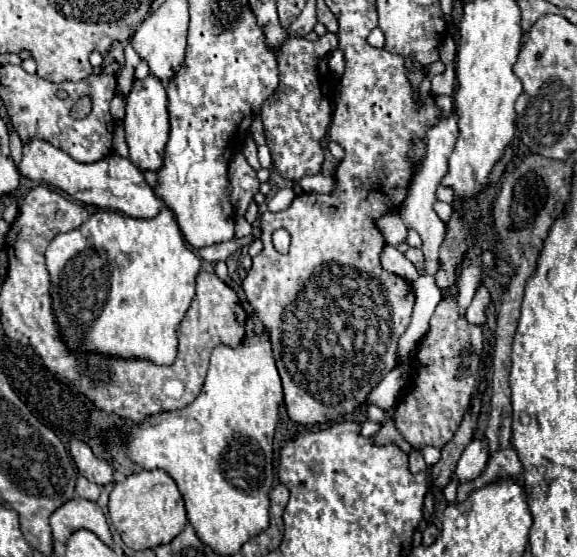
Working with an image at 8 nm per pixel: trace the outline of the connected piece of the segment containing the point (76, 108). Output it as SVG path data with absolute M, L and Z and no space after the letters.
M81 98L72 108L71 116L74 118L83 118L85 114L89 114L92 108L92 103L89 98Z

